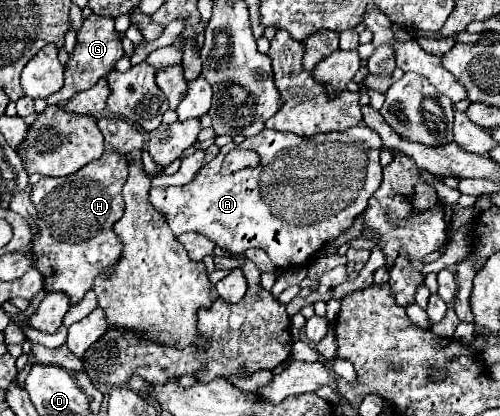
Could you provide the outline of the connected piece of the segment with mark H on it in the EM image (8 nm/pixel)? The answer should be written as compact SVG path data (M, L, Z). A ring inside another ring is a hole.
M105 151L103 157L85 165L69 177L41 177L31 187L31 203L39 213L39 239L33 243L37 269L45 277L45 291L63 291L71 303L83 299L93 279L107 271L121 255L121 243L113 233L115 221L123 215L121 187L127 179L127 161Z

